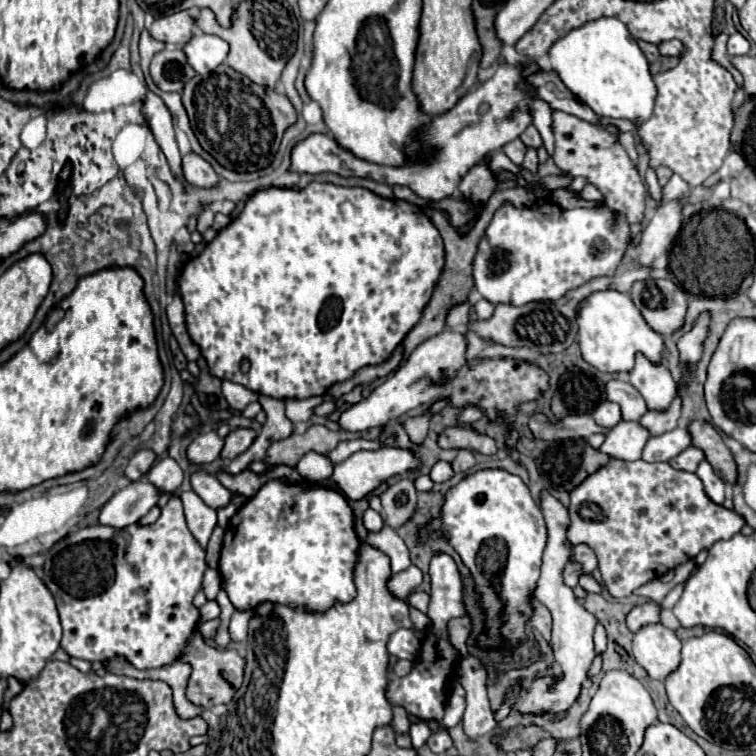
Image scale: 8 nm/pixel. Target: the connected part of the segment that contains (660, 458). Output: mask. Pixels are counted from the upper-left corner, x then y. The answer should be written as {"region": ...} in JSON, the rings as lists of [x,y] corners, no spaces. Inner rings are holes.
{"region":[[[675,428],[661,436],[651,436],[643,448],[643,460],[645,462],[669,462],[687,446],[691,446],[691,436],[687,428]]]}

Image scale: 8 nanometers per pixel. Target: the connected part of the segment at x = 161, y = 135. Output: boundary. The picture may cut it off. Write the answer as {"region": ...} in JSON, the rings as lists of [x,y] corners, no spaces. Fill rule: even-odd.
{"region":[[[147,92],[147,98],[143,102],[143,114],[151,126],[151,132],[157,140],[157,144],[161,146],[169,166],[173,168],[173,174],[181,176],[181,152],[179,152],[179,144],[177,144],[177,136],[175,136],[175,118],[171,114],[171,110],[167,108],[167,104],[153,92]]]}

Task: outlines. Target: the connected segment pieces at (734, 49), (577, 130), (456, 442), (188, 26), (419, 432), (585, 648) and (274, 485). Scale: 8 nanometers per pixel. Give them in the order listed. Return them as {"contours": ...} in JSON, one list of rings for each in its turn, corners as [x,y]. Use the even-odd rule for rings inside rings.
{"contours":[[[[731,34],[729,36],[729,42],[727,42],[727,52],[731,56],[743,56],[743,54],[749,54],[749,40],[743,36],[743,34]]],[[[555,112],[553,114],[553,130],[555,130],[555,164],[571,176],[583,176],[589,184],[593,184],[601,194],[607,208],[617,212],[619,216],[625,216],[629,224],[643,222],[645,218],[645,198],[647,198],[647,186],[639,178],[639,172],[631,164],[625,148],[611,136],[609,132],[603,132],[603,128],[595,128],[593,124],[587,124],[585,120],[579,120],[577,116]]],[[[459,424],[447,426],[439,434],[439,446],[441,448],[471,448],[471,450],[477,450],[477,452],[487,454],[487,456],[497,452],[497,444],[493,438],[477,432],[475,428],[459,426]]],[[[181,10],[177,14],[171,16],[163,16],[157,18],[153,22],[153,26],[149,28],[149,34],[155,40],[161,42],[175,42],[175,44],[185,44],[191,36],[193,36],[193,16],[187,10]]],[[[425,414],[425,416],[419,416],[419,418],[409,418],[403,426],[411,438],[413,444],[421,444],[427,436],[427,428],[429,428],[429,416],[431,414]]],[[[547,490],[541,494],[541,510],[547,522],[547,546],[543,552],[543,566],[541,566],[541,578],[537,580],[537,584],[533,586],[533,598],[537,598],[539,602],[543,602],[549,612],[553,614],[553,632],[551,632],[551,650],[553,650],[553,662],[551,662],[551,674],[547,676],[539,676],[535,680],[531,680],[527,684],[527,694],[521,698],[521,702],[517,704],[519,714],[533,714],[533,716],[543,716],[543,714],[551,714],[555,720],[563,720],[567,716],[567,710],[573,706],[573,702],[579,696],[581,684],[583,680],[587,680],[587,672],[589,666],[595,658],[593,652],[593,630],[595,630],[595,616],[591,616],[581,602],[573,596],[573,590],[569,586],[563,584],[561,580],[561,572],[563,566],[569,562],[569,540],[565,536],[567,532],[567,524],[569,524],[569,516],[567,516],[567,508],[555,500]]],[[[269,480],[229,520],[219,556],[221,588],[237,610],[253,610],[265,602],[273,602],[293,610],[303,608],[311,614],[323,614],[335,604],[335,600],[347,604],[357,596],[353,572],[359,560],[359,550],[361,540],[355,532],[353,508],[339,490],[321,488],[307,480],[295,484]]]]}

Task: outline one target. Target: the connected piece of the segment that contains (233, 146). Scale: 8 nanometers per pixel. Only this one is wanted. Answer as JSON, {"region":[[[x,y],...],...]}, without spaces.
{"region":[[[227,64],[217,66],[207,78],[191,78],[183,90],[183,106],[201,146],[221,166],[237,172],[265,168],[271,162],[285,128],[297,120],[295,108],[285,94],[251,82]]]}

